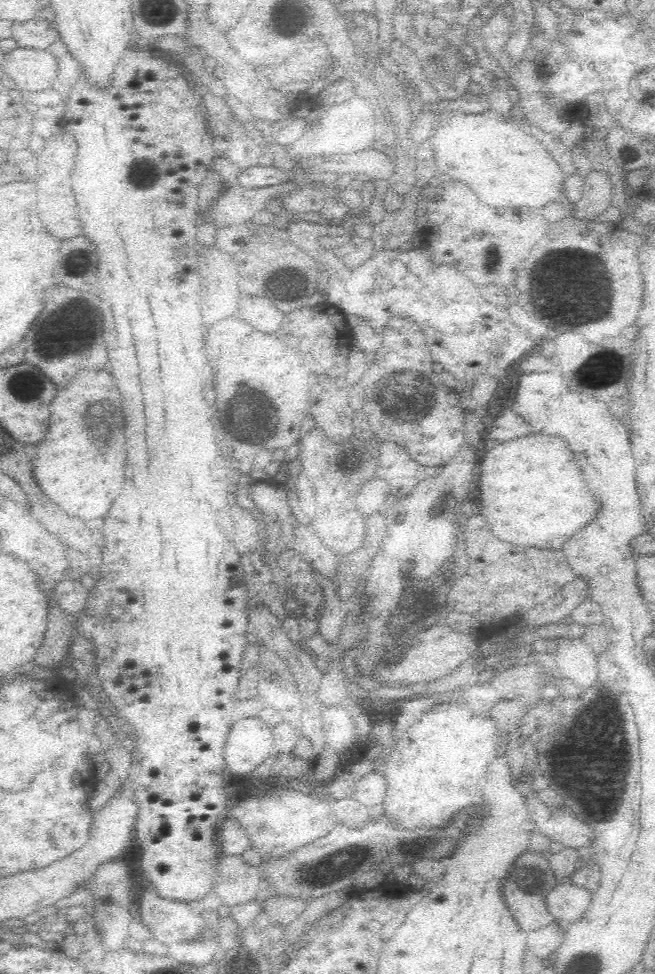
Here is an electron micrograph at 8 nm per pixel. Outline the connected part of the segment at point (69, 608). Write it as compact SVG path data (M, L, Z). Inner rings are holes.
M63 580L54 589L52 601L64 615L74 619L87 608L87 600L90 598L84 584L81 581Z

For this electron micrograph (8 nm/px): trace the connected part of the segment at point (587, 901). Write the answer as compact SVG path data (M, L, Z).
M560 884L548 893L548 908L556 918L576 922L584 916L593 899L593 892L578 884Z

